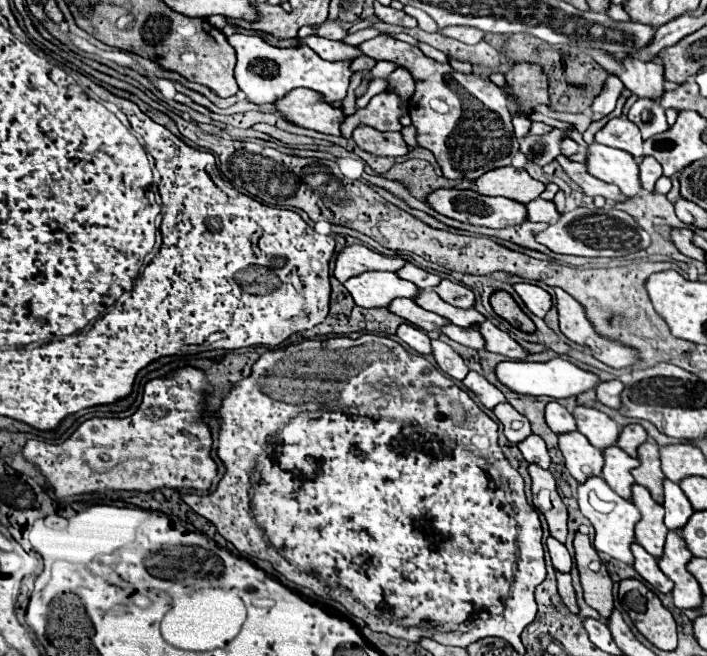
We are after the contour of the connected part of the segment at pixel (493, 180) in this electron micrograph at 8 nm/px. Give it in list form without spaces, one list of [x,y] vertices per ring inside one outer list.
[[[502,167],[502,169],[494,169],[490,173],[484,173],[484,177],[480,177],[476,181],[476,191],[480,195],[490,195],[490,197],[506,197],[506,199],[514,199],[522,205],[534,201],[540,197],[540,193],[546,187],[532,179],[524,169],[514,169],[514,167]]]

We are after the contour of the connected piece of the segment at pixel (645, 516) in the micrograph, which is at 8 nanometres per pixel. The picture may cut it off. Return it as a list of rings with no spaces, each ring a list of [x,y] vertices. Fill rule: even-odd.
[[[634,485],[634,501],[632,503],[642,513],[642,521],[638,523],[638,529],[636,529],[636,543],[642,545],[654,559],[660,559],[664,541],[668,535],[668,529],[662,521],[664,509],[662,509],[662,505],[658,505],[652,499],[648,489],[642,485]]]

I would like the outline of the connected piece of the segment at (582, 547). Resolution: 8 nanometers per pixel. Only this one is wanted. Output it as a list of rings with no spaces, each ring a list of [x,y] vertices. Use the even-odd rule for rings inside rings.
[[[576,533],[574,539],[576,551],[576,565],[580,571],[580,581],[584,587],[584,601],[596,609],[602,621],[608,621],[612,615],[612,579],[600,561],[594,545],[590,543],[588,535]]]

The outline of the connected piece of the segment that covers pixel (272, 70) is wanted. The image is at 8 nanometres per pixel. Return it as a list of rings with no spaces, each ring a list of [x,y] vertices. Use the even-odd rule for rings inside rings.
[[[236,33],[228,37],[228,41],[238,57],[236,63],[238,87],[250,101],[258,105],[272,103],[296,87],[306,87],[316,91],[318,95],[322,95],[326,103],[336,103],[346,97],[350,79],[354,75],[354,71],[350,69],[352,61],[324,61],[308,47],[298,45],[292,49],[280,49],[268,45],[264,39],[256,35],[246,35],[246,33]]]

